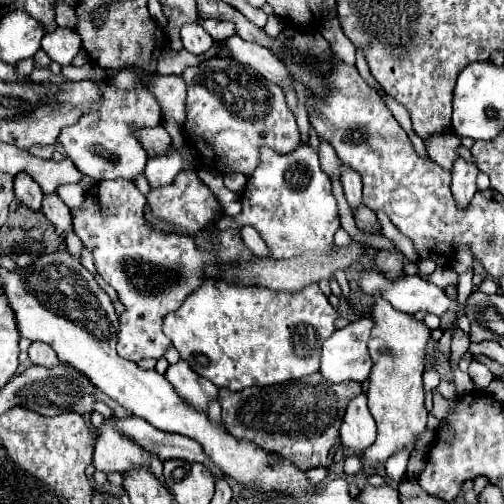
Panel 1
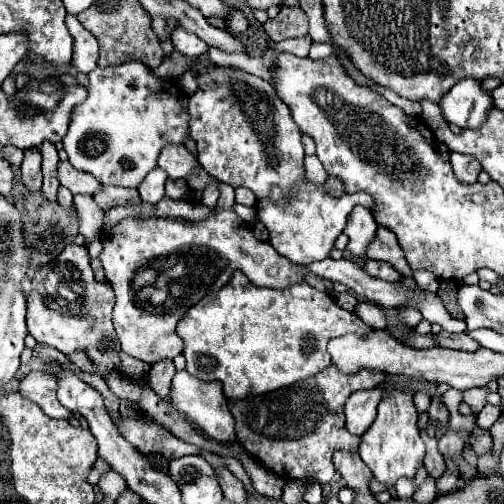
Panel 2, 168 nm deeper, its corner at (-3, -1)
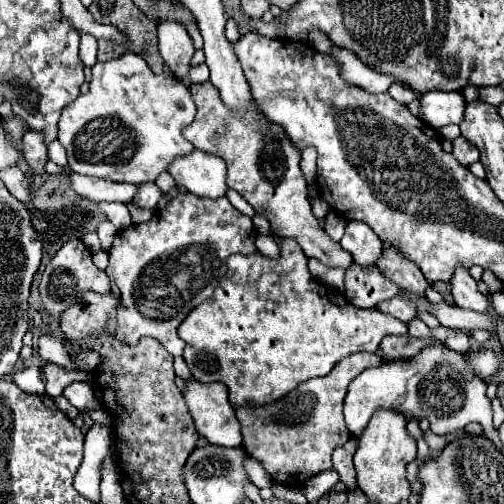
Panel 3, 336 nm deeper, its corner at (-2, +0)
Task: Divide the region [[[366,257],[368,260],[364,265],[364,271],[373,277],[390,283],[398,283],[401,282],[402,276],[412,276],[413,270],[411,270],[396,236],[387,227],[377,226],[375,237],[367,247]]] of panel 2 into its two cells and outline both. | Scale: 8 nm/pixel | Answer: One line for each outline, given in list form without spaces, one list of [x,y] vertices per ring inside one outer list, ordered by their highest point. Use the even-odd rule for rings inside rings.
[[[377,226],[375,237],[367,247],[366,257],[389,262],[402,276],[412,276],[413,270],[396,236],[387,227]]]
[[[368,259],[364,265],[364,271],[373,277],[383,279],[390,283],[401,282],[402,275],[391,263],[380,260]]]

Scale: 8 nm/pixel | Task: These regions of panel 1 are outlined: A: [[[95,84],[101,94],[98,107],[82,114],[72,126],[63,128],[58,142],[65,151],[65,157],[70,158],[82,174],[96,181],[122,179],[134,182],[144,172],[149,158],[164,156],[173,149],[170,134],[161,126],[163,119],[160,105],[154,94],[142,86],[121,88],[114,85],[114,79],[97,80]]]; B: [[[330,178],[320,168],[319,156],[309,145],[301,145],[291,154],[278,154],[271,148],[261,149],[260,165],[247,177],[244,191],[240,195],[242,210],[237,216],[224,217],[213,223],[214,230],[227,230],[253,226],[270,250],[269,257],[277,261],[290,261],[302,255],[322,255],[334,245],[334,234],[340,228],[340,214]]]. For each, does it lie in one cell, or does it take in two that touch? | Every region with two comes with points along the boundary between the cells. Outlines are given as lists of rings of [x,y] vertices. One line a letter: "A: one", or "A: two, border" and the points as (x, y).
A: two, border (160, 125), (141, 127), (135, 132), (135, 136), (149, 157)
B: one

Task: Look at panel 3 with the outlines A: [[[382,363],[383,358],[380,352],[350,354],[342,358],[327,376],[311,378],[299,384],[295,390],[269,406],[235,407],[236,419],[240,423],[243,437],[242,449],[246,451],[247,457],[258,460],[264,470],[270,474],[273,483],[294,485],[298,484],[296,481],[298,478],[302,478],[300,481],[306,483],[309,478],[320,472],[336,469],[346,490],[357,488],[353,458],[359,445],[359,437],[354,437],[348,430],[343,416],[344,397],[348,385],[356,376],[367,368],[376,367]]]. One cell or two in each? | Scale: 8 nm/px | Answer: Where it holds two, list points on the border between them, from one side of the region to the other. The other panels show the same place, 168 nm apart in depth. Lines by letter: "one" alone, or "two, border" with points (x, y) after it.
A: two, border (352, 434), (342, 445), (333, 450), (331, 455), (333, 468)

